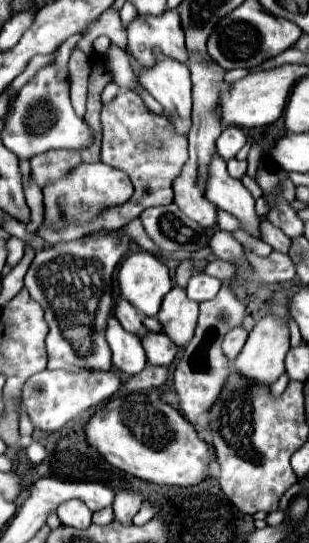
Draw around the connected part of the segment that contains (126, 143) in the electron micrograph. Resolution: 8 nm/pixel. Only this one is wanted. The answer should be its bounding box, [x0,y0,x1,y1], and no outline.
[39,90,187,244]

